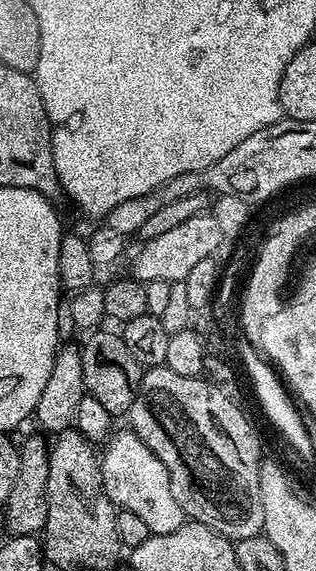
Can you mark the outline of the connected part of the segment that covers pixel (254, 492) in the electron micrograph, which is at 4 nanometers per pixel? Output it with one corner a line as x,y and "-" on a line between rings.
169,367
145,370
126,419
130,430
166,465
170,489
185,516
233,541
264,530
260,443
241,404
204,377
182,377

